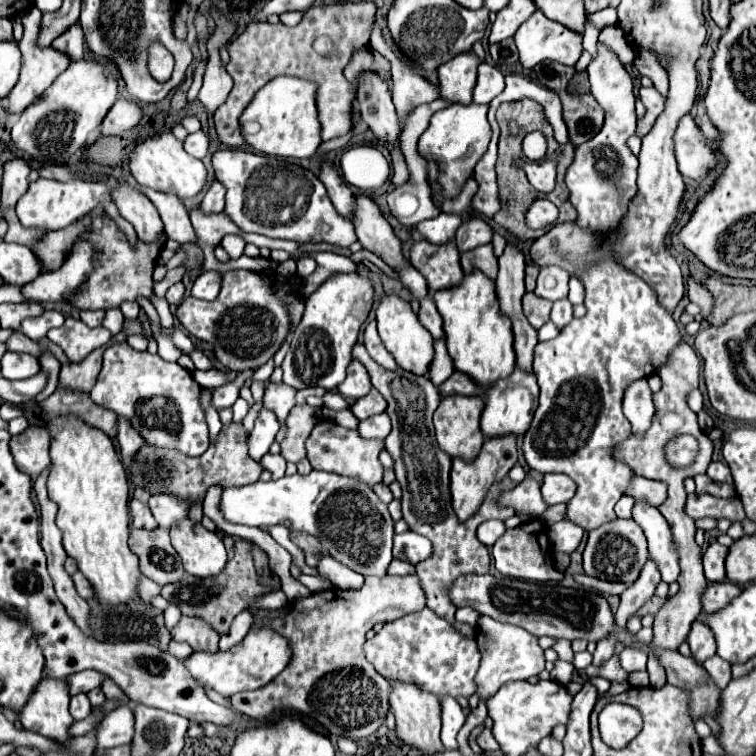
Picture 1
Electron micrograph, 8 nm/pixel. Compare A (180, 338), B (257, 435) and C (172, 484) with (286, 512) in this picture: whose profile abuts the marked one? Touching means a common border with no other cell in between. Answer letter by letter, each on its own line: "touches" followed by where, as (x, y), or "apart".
A: apart
B: apart
C: touches (241, 485)

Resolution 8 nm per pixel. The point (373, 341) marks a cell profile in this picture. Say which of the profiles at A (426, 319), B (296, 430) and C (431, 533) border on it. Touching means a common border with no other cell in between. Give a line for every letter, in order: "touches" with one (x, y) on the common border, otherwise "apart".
A: apart
B: apart
C: touches (375, 360)

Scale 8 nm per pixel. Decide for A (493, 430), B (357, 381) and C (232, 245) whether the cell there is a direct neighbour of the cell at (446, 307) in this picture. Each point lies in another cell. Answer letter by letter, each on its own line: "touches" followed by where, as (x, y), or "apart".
A: touches (500, 379)
B: apart
C: apart

